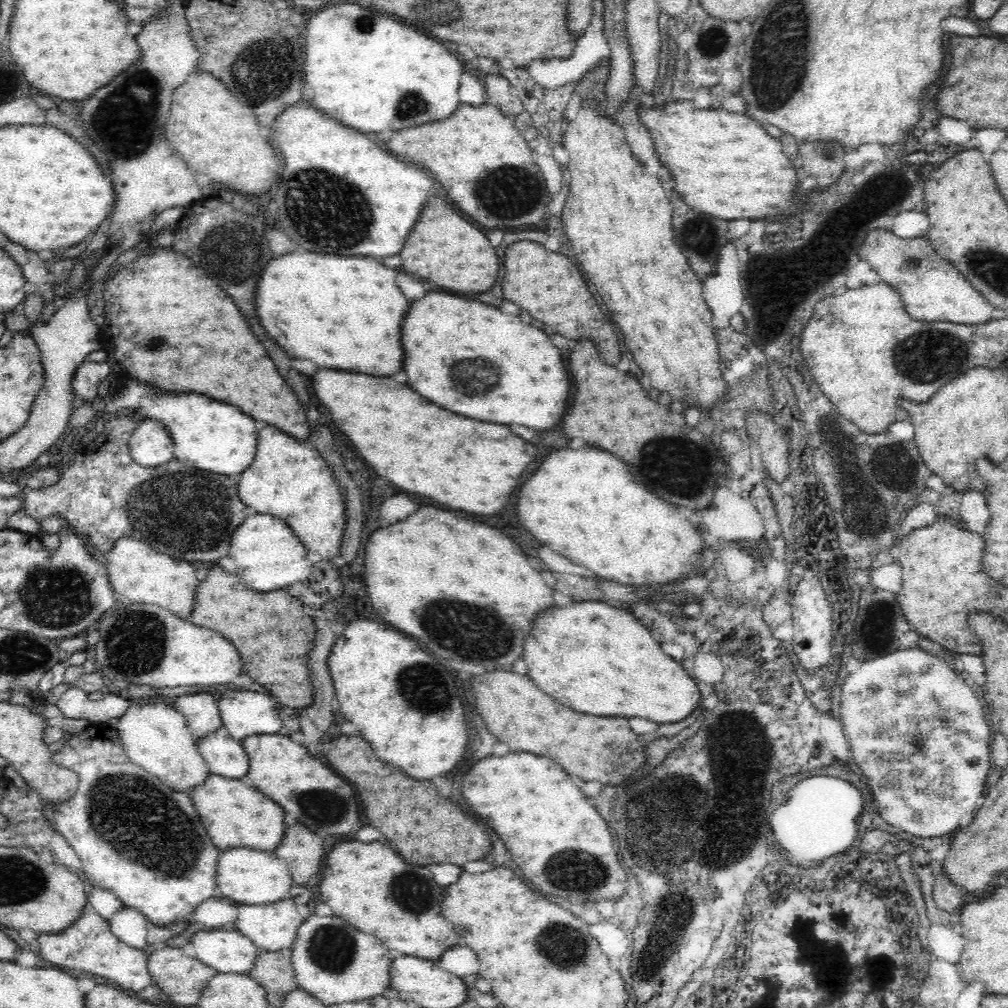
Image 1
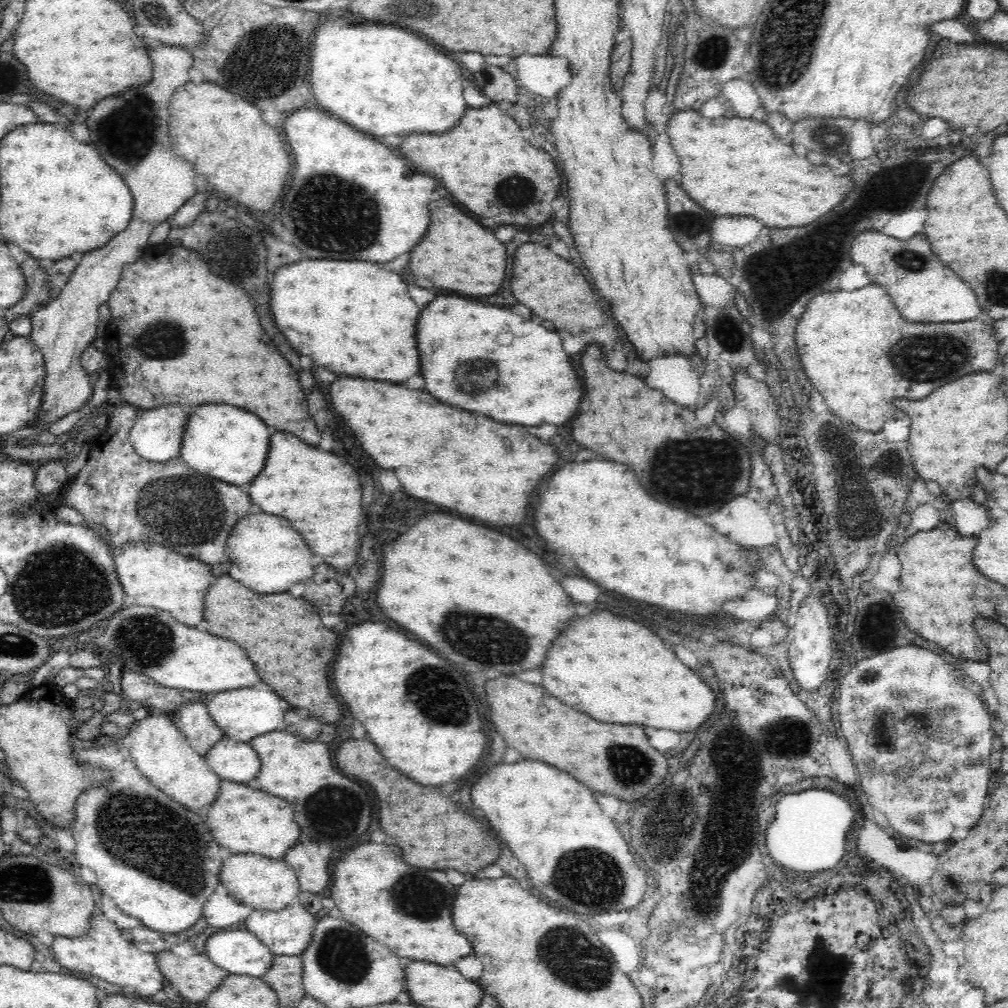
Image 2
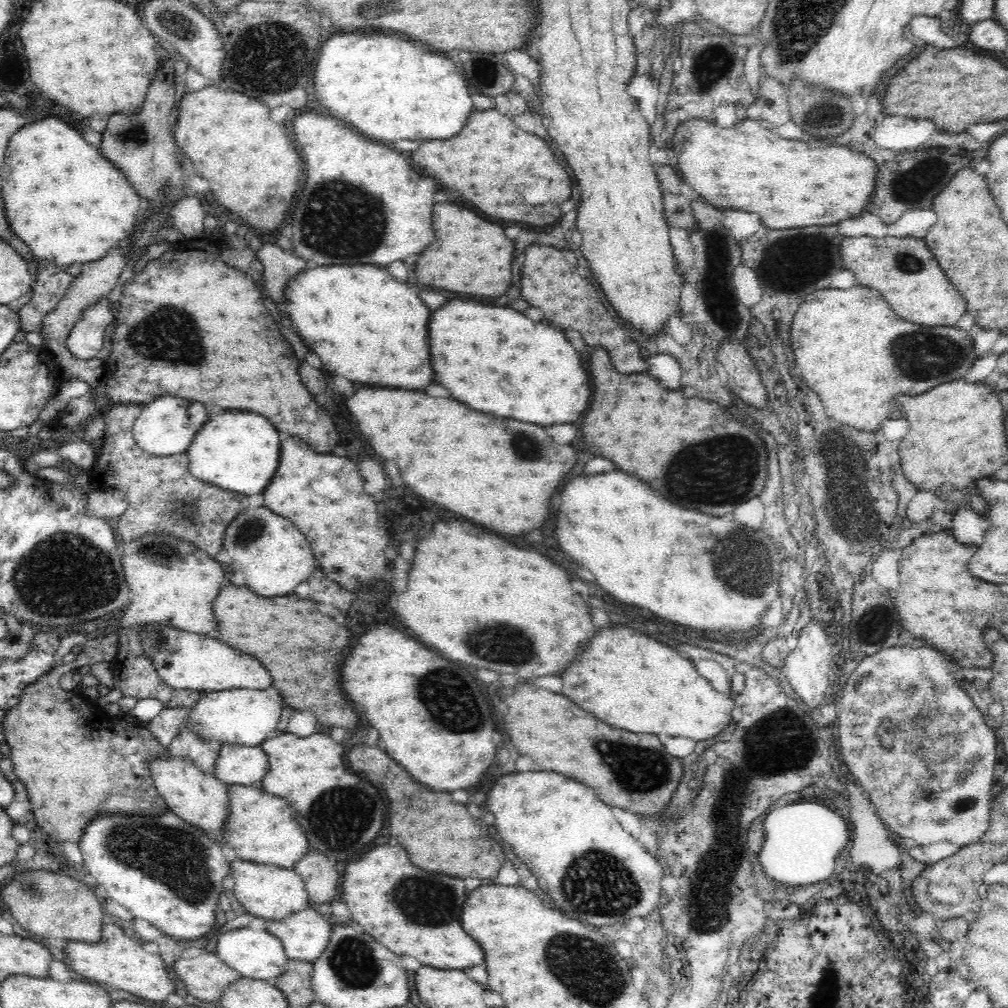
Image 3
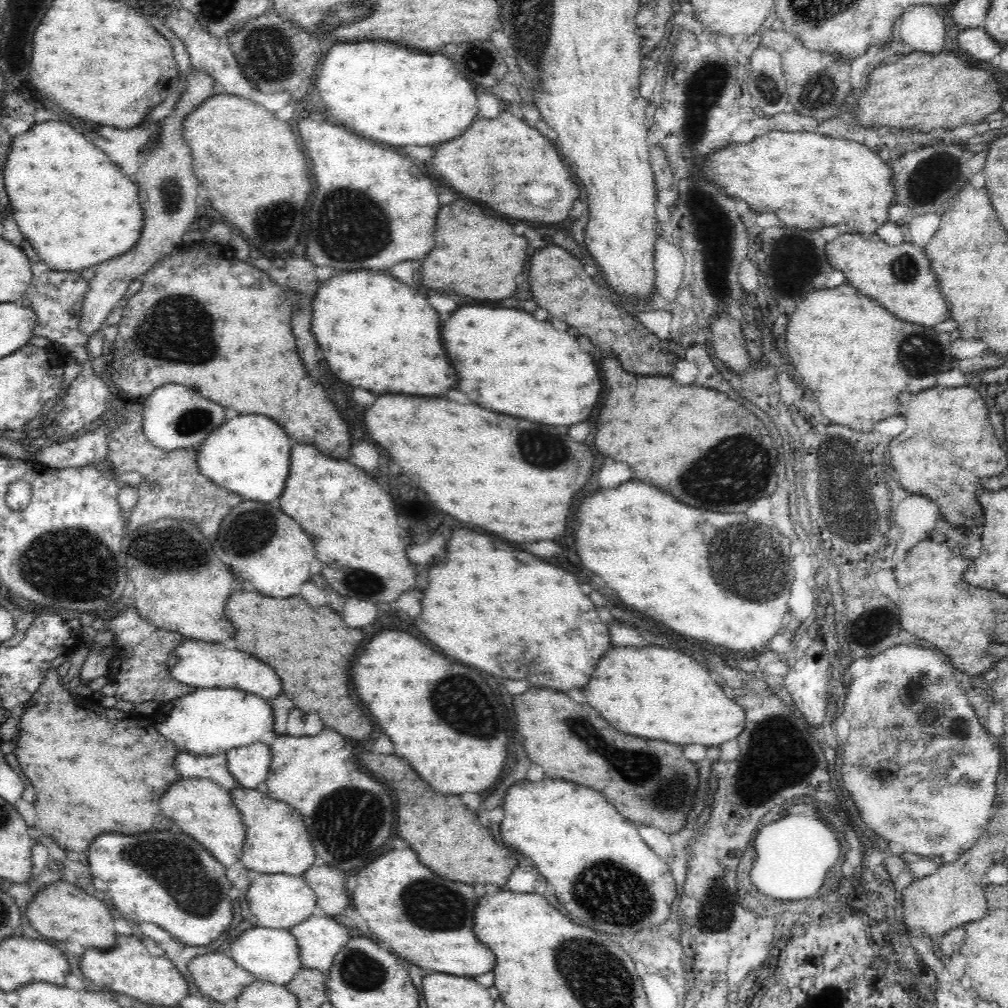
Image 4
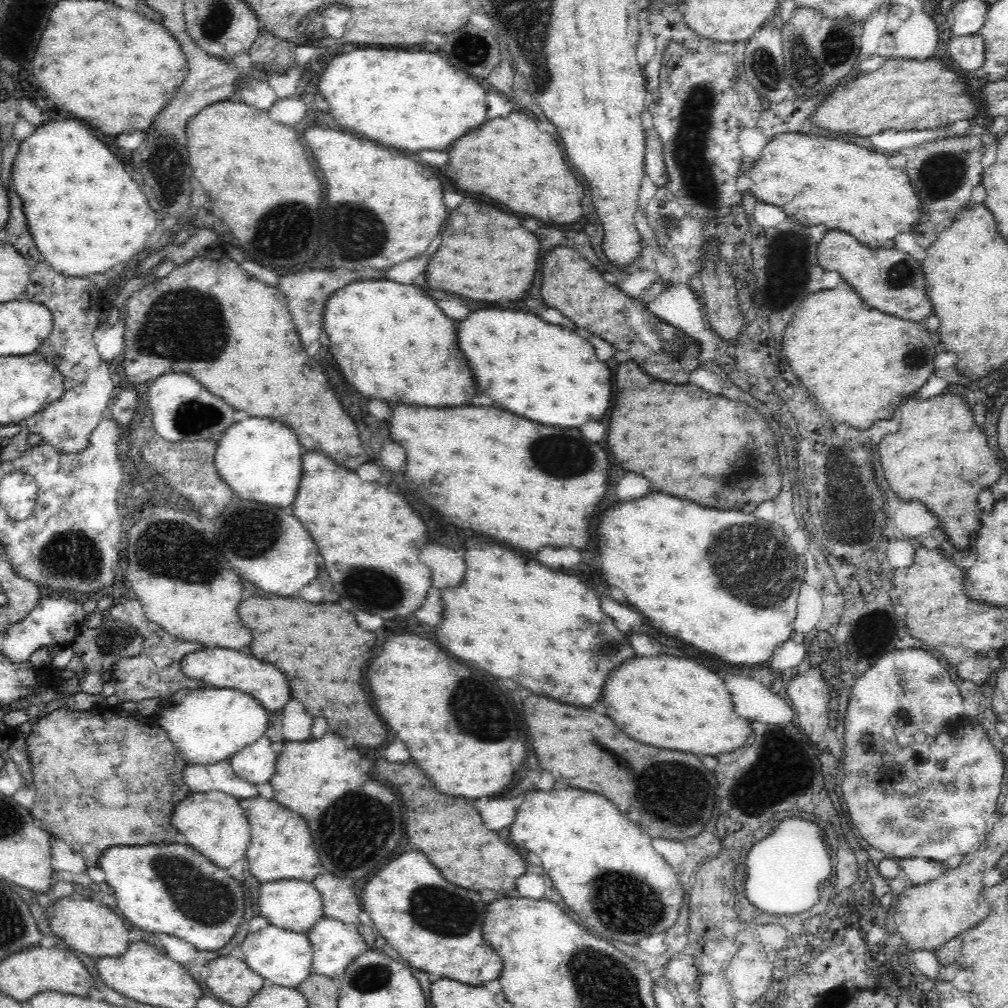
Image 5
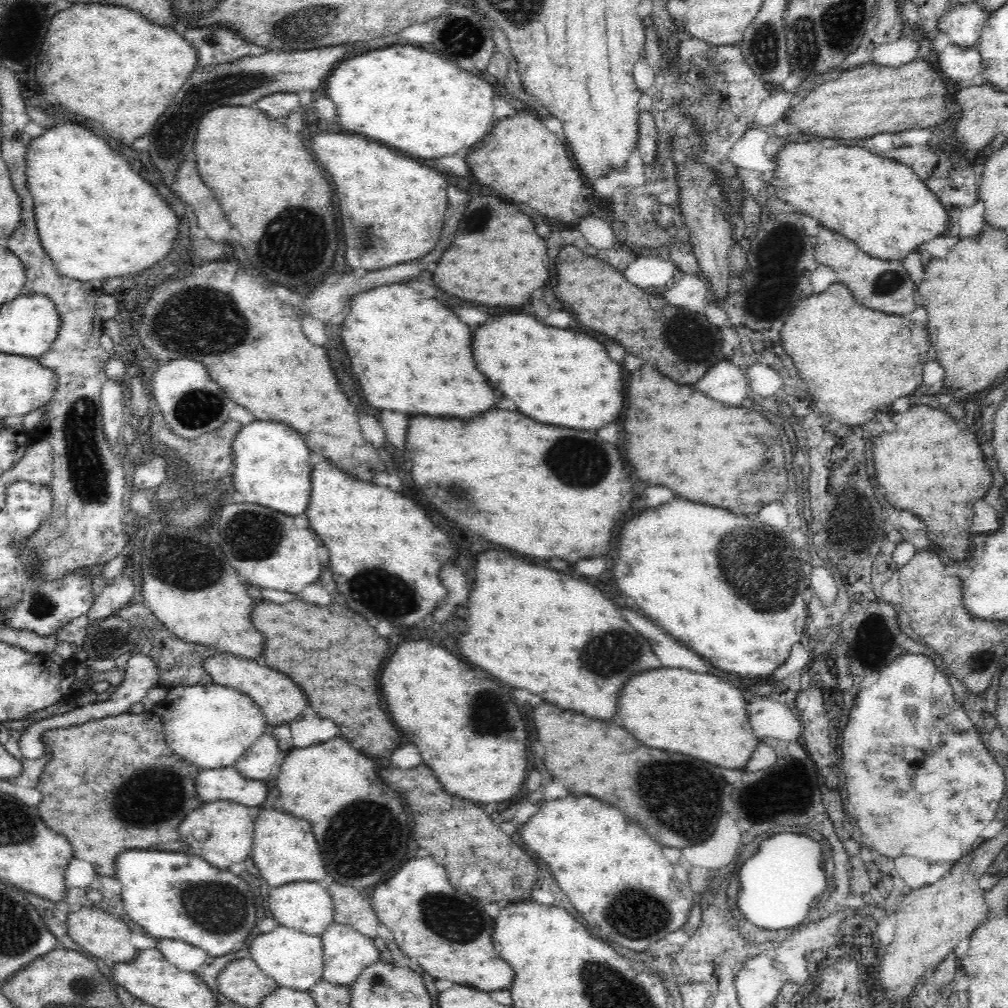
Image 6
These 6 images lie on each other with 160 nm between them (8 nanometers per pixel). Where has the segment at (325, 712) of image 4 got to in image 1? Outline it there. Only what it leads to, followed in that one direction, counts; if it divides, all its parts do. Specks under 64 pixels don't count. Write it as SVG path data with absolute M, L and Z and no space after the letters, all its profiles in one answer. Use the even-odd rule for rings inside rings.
M216 566L208 572L206 580L200 582L196 588L196 600L192 606L191 618L196 626L204 626L220 632L238 648L242 658L242 672L250 676L254 682L258 682L255 684L256 688L269 693L279 707L289 706L299 710L312 702L312 686L308 680L306 662L308 662L308 650L314 644L314 622L310 616L304 614L300 600L292 598L284 590L254 592L254 590L248 590L246 586L242 588L242 582L238 576L228 574L220 566Z

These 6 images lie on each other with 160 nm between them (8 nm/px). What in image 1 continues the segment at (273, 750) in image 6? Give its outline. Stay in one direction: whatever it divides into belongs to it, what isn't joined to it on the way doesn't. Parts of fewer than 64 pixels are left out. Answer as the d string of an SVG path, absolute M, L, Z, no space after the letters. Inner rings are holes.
M224 726L208 732L196 741L197 752L204 757L209 772L230 779L240 779L249 770L249 760L241 741L230 737Z

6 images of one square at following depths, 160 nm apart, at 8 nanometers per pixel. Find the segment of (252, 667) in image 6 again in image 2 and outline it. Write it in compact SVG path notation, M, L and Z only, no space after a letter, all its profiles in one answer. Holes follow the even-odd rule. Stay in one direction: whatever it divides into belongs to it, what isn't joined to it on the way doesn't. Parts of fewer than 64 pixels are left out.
M129 606L108 619L104 634L90 642L100 648L110 660L106 681L120 684L122 673L136 671L166 688L183 692L213 693L251 687L260 682L246 652L230 640L184 626L169 612L149 606Z

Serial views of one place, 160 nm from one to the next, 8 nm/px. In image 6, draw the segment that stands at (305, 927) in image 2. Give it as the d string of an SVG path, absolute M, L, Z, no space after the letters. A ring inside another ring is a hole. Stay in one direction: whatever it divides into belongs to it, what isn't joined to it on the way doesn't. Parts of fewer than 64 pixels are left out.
M332 922L324 928L320 939L322 939L322 978L332 984L342 986L352 984L362 968L378 962L380 958L374 941L370 937L360 934L350 925Z

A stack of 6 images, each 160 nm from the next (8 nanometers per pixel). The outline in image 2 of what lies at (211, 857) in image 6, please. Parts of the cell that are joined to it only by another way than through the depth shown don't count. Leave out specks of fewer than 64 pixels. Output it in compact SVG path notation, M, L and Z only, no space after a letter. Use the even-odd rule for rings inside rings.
M152 712L144 720L134 720L127 728L125 741L129 746L129 754L137 770L148 778L152 784L163 790L164 794L167 794L170 799L186 807L186 809L201 813L206 812L217 798L220 778L206 765L205 757L200 756L192 749L186 735L175 725L171 713Z

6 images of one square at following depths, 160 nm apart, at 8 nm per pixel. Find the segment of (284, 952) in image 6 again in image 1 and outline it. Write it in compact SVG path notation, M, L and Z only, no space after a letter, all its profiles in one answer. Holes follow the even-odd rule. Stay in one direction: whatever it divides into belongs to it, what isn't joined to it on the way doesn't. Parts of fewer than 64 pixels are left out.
M207 929L206 932L196 932L189 942L194 948L194 958L204 963L204 965L214 969L218 973L244 974L254 968L257 948L252 941L236 929Z

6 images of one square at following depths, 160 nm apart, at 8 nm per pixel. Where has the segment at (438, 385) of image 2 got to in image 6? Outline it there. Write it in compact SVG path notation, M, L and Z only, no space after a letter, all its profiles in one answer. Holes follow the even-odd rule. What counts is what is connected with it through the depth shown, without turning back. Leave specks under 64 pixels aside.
M502 314L490 316L482 328L476 328L472 334L472 352L478 370L486 376L488 384L494 390L500 390L506 398L514 400L518 412L534 418L542 424L578 428L578 430L596 430L616 420L624 402L624 386L620 378L620 366L608 360L606 348L584 334L576 336L570 330L552 328L538 322L528 314Z

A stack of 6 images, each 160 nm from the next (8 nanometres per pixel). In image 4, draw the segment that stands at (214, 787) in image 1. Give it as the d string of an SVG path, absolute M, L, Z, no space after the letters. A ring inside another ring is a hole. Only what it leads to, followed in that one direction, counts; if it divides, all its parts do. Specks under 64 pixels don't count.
M242 787L230 788L228 792L234 806L240 811L240 819L244 827L241 859L248 872L266 875L291 875L301 877L311 868L314 862L314 850L310 848L304 824L296 809L280 800L273 800L267 793L257 789Z

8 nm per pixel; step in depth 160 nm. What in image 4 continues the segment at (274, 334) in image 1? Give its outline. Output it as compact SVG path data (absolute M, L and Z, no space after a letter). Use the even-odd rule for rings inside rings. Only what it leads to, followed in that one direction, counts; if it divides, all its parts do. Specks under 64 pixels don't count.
M372 270L340 272L320 282L312 298L312 334L330 366L330 372L350 386L364 388L372 394L418 394L438 396L456 384L456 374L440 342L440 322L426 296L416 288L396 282L390 276Z

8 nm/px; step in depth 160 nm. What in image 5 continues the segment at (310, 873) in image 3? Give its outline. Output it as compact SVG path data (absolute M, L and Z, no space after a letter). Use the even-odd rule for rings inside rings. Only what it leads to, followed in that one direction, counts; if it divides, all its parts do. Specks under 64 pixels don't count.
M320 874L311 883L319 892L324 916L358 925L358 914L363 911L358 889L346 886L338 876Z

